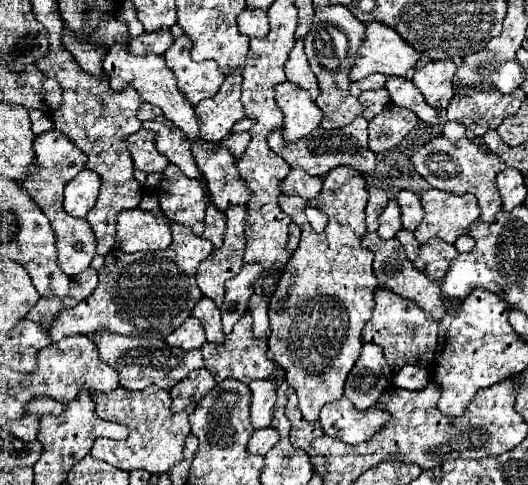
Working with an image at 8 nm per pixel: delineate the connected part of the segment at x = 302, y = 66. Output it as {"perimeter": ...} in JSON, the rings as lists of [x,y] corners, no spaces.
{"perimeter":[[[303,40],[295,42],[295,48],[289,54],[289,60],[285,64],[285,74],[287,80],[301,86],[303,90],[307,90],[311,94],[311,98],[315,100],[319,94],[319,86],[317,86],[317,78],[311,72],[311,66],[307,62],[307,56],[303,52]]]}

